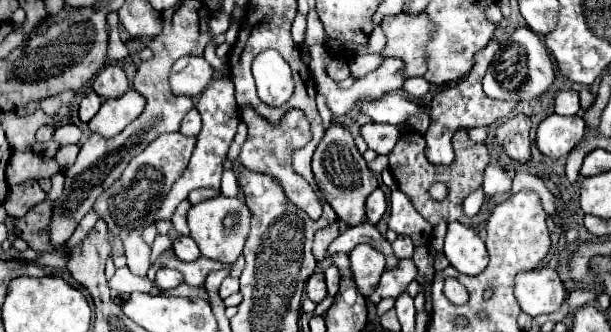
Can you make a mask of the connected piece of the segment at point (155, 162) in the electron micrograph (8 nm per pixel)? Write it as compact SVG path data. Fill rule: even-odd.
M181 132L161 134L141 154L137 154L129 162L129 166L125 168L121 178L107 192L103 192L97 198L97 202L93 204L93 210L97 212L97 216L103 218L107 222L109 230L123 240L127 266L137 276L147 276L147 270L151 266L151 262L149 262L151 248L141 240L141 232L145 226L149 226L153 222L155 210L159 208L163 196L171 190L173 182L187 168L193 148L195 148L195 136L185 136Z

